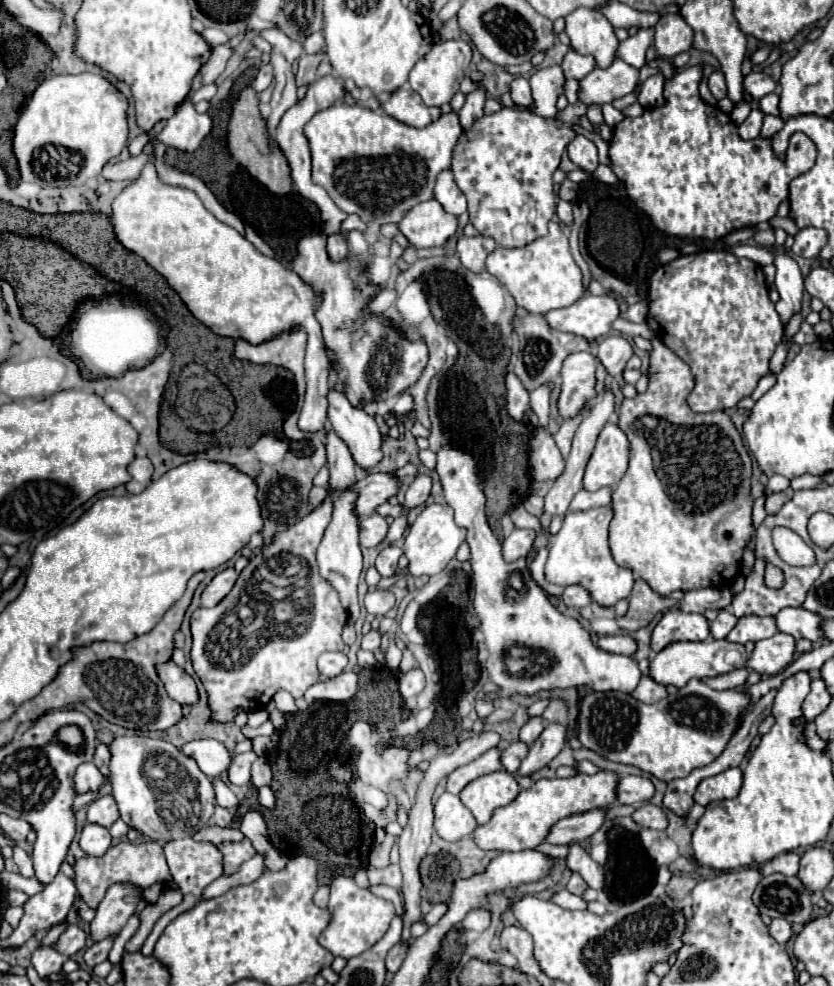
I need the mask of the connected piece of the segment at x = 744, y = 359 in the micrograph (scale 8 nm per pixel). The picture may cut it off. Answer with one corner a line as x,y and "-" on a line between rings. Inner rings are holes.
707,250
679,256
653,272
647,298
647,324
653,334
689,364
695,376
695,386
687,398
693,412
727,410
737,406
741,398
751,396
759,378
769,372
769,360
783,338
783,326
773,302
769,300
765,274
759,264
749,258
735,258
729,250

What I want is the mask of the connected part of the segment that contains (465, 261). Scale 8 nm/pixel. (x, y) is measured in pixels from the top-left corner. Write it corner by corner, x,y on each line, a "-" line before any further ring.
477,236
477,238
459,238
457,242
457,254
461,258
461,264
469,268
471,272
483,272
487,256
497,248
493,238

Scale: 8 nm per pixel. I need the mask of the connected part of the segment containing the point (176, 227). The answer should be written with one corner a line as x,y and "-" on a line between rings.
155,166
153,172
141,172
141,176
115,198
111,220
117,240
127,250
143,256
145,262
149,262
161,276
165,276
171,288
193,312
193,316
209,326
215,334
261,344
281,332
301,326
307,330
307,334
313,334
313,350
323,350
321,326
315,324
315,312
323,300
321,294
309,282
285,268
279,260
261,254
235,228
217,220
203,206
201,198
195,192
161,182
155,174

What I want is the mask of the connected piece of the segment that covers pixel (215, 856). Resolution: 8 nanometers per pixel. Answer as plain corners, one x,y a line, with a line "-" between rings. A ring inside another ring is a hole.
183,838
183,840
167,842
167,844
163,846
163,850
165,850
165,858
167,858
167,864
169,864
169,870
171,870
171,880
173,880
173,884
183,892
183,902
181,902
179,906
171,908
169,912
165,912
165,914
157,920
153,932
149,934
149,938
145,940
145,944
143,944
143,948
141,948
141,952
143,952
145,956
149,956
149,954
153,952
155,942
159,940
159,936
163,934
163,930
167,928
167,924
171,924
179,914
183,914
183,912
187,912
189,908
193,908
193,906
203,898
203,890
223,874
223,854
221,854
221,850
219,850
215,844
197,842
197,840
193,840
193,838

